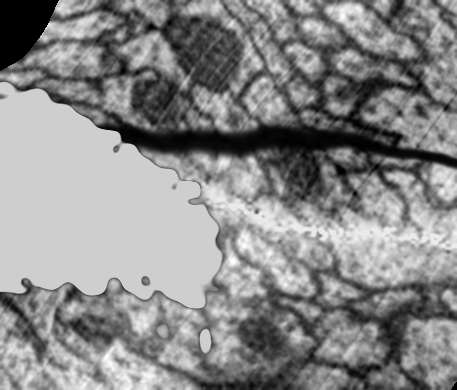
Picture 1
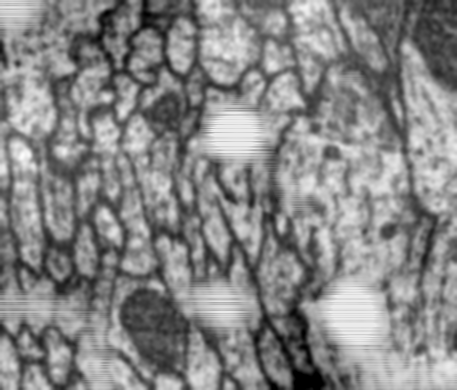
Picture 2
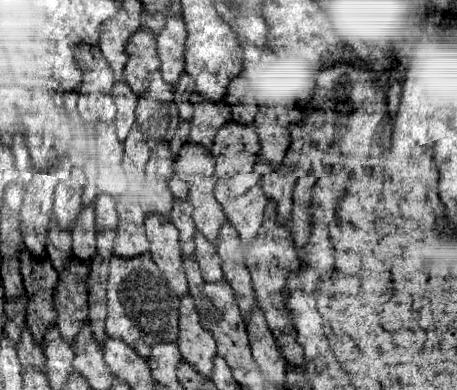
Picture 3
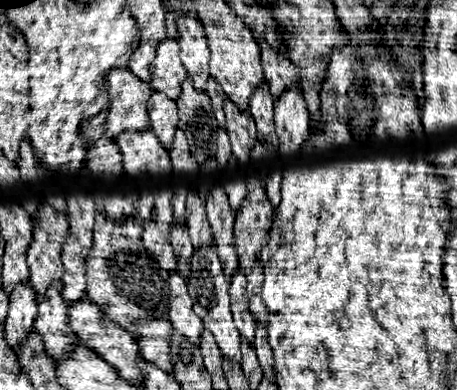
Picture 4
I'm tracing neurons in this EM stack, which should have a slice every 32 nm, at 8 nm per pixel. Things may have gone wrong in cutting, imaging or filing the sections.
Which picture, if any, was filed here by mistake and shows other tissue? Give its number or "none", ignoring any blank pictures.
none

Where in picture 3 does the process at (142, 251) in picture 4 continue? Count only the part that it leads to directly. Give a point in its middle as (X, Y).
(144, 312)

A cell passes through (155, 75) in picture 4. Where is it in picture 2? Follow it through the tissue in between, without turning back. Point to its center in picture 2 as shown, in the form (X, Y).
(147, 58)

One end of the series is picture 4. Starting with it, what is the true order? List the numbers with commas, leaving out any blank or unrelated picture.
4, 1, 3, 2

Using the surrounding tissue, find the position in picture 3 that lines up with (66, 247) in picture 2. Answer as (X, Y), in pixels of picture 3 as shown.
(69, 232)

